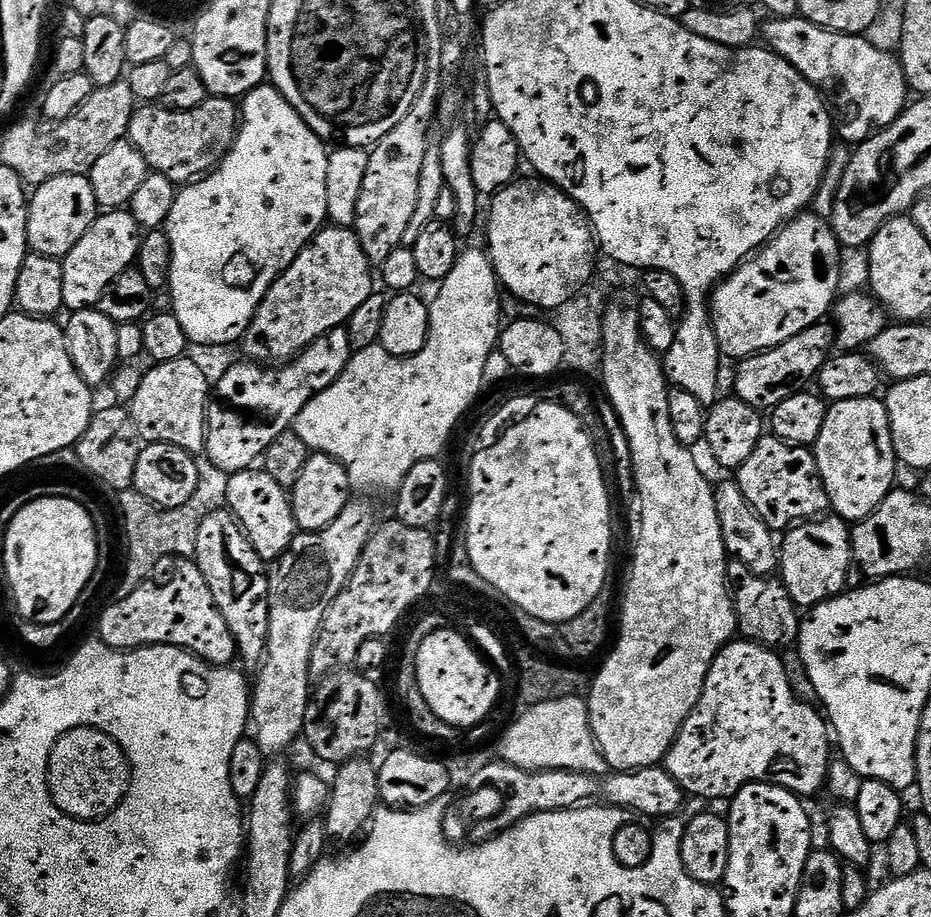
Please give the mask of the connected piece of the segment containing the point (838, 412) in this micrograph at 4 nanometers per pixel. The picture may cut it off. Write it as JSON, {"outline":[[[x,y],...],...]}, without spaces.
{"outline":[[[871,396],[829,403],[822,434],[818,434],[814,445],[814,455],[831,511],[849,522],[865,520],[887,500],[896,480],[898,461],[887,403]]]}

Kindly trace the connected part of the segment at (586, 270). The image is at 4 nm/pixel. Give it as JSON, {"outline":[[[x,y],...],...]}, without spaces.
{"outline":[[[517,178],[491,197],[486,251],[492,269],[496,272],[496,279],[507,291],[509,288],[518,299],[525,300],[536,308],[557,310],[593,279],[592,267],[596,264],[596,256],[598,257],[598,244],[580,205],[575,204],[561,188],[549,184],[547,180],[531,179]]]}

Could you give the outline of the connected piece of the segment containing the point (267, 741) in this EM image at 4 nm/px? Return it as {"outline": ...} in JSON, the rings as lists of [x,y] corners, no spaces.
{"outline":[[[354,498],[351,499],[346,507],[343,508],[342,512],[338,514],[338,518],[334,518],[334,522],[330,522],[330,526],[326,526],[322,530],[317,532],[305,532],[303,534],[297,534],[292,540],[292,545],[284,551],[283,556],[279,560],[275,561],[274,567],[268,572],[268,609],[270,610],[270,630],[268,631],[268,649],[264,655],[264,663],[258,670],[260,678],[256,684],[254,682],[254,695],[250,700],[250,724],[254,729],[256,727],[256,733],[254,733],[254,739],[258,750],[262,750],[262,754],[265,758],[280,758],[284,751],[291,746],[292,743],[297,739],[301,739],[304,731],[304,719],[306,718],[306,710],[308,709],[308,702],[310,699],[310,684],[308,688],[308,680],[313,679],[312,671],[310,670],[310,654],[314,650],[314,642],[318,638],[320,633],[320,627],[322,622],[326,618],[326,610],[330,610],[330,602],[334,602],[334,598],[338,598],[338,594],[344,589],[344,583],[351,576],[352,572],[356,568],[358,558],[362,554],[362,550],[366,546],[368,539],[372,537],[374,533],[378,519],[376,520],[376,510],[372,503],[366,501],[366,498]]]}

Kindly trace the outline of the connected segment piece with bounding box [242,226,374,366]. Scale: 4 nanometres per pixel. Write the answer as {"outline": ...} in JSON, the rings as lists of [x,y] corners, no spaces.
{"outline":[[[325,226],[298,254],[298,258],[270,286],[264,300],[258,306],[250,326],[244,331],[242,347],[249,361],[265,366],[279,366],[299,356],[315,340],[330,330],[347,325],[348,320],[370,298],[374,291],[374,266],[366,258],[360,239],[352,228]]]}

